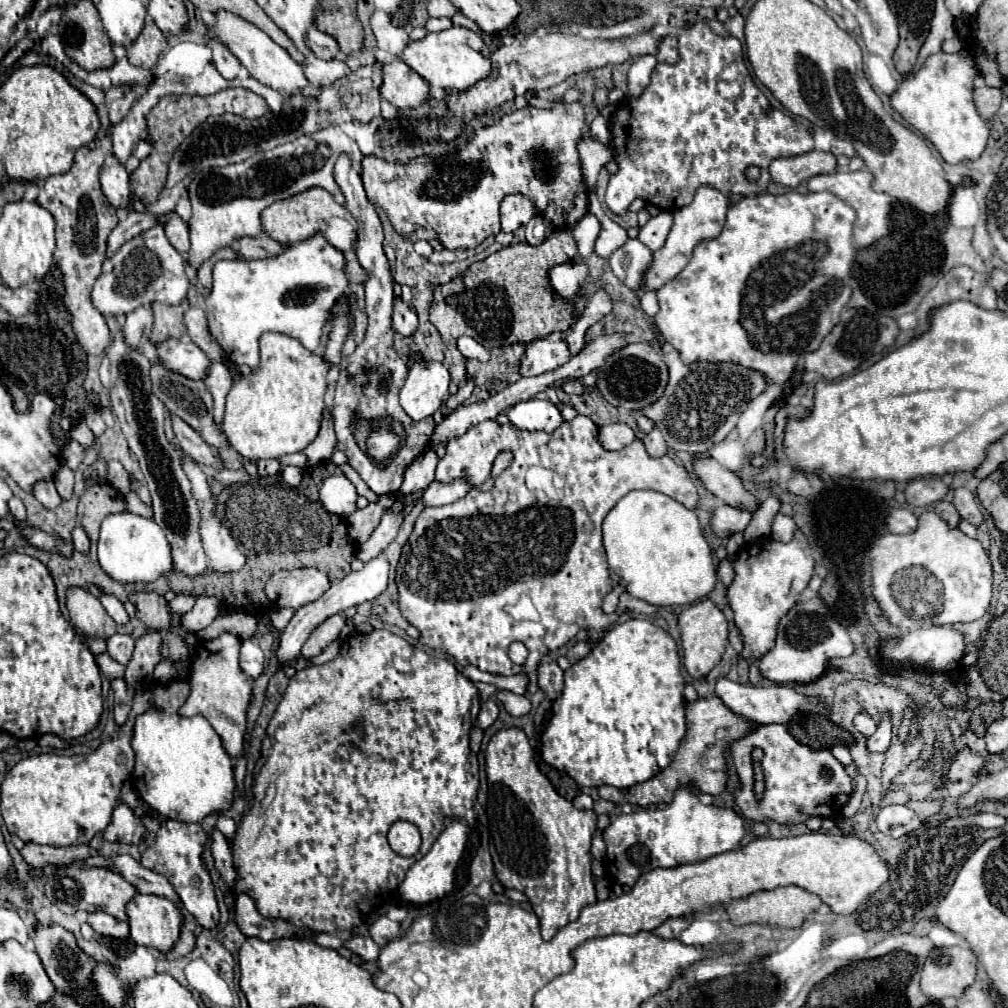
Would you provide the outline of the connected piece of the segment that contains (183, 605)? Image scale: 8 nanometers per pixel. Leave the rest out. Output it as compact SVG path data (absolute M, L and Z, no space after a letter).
M177 595L177 597L169 603L169 607L171 607L173 615L183 615L183 613L187 613L187 611L191 609L193 603L195 603L195 595Z

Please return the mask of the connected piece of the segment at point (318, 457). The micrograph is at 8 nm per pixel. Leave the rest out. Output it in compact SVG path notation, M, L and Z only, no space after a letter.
M323 417L319 435L315 437L315 441L311 445L307 445L303 449L303 453L307 455L307 467L327 461L331 457L331 453L335 451L335 445L337 445L337 437L333 431L333 421L331 421L331 417Z

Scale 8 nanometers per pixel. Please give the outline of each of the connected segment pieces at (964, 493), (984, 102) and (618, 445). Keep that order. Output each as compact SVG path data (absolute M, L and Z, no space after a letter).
M965 487L953 489L953 505L959 511L959 515L965 517L967 521L971 521L973 525L981 523L983 515L981 515L981 511L979 511L979 507L975 503L975 495L969 489L965 489Z
M979 83L973 91L973 101L975 101L975 107L977 107L977 113L985 119L985 121L991 121L991 117L997 113L1001 101L1003 101L1003 93L1001 89L995 89L995 87L987 87L983 83Z
M609 423L609 425L603 425L599 427L599 433L597 433L597 439L599 443L609 449L609 451L617 451L617 449L623 449L627 445L631 445L635 441L635 433L629 425L625 423Z

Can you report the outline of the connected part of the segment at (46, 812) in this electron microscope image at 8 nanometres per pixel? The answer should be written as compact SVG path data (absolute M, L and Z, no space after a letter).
M147 689L137 691L133 711L121 733L105 741L89 755L33 755L21 759L7 771L1 783L1 813L9 833L15 833L25 843L71 847L87 845L111 821L111 811L119 801L121 783L129 777L135 755L131 753L131 717L147 709Z

